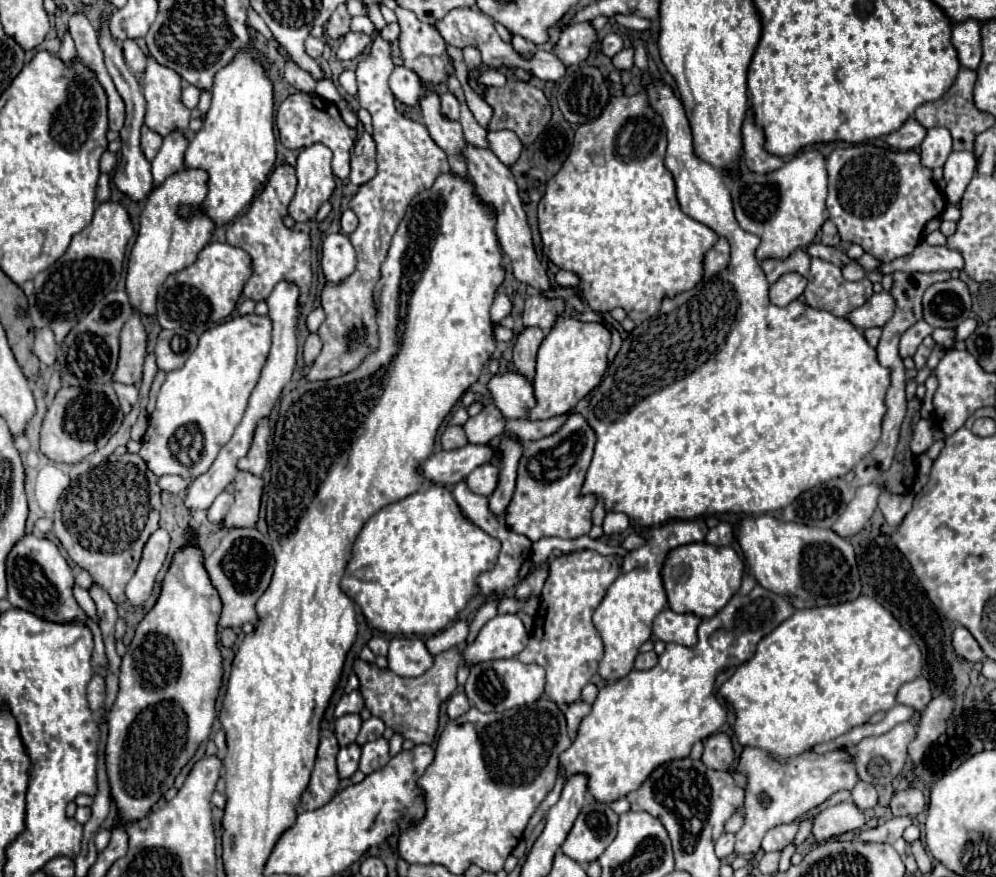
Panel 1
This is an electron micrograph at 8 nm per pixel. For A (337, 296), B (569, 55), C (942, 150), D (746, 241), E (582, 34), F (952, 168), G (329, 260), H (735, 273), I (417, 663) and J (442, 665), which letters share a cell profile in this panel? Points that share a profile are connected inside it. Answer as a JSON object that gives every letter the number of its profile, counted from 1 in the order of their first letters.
{"A":1,"B":2,"C":3,"D":4,"E":2,"F":5,"G":6,"H":4,"I":7,"J":8}

